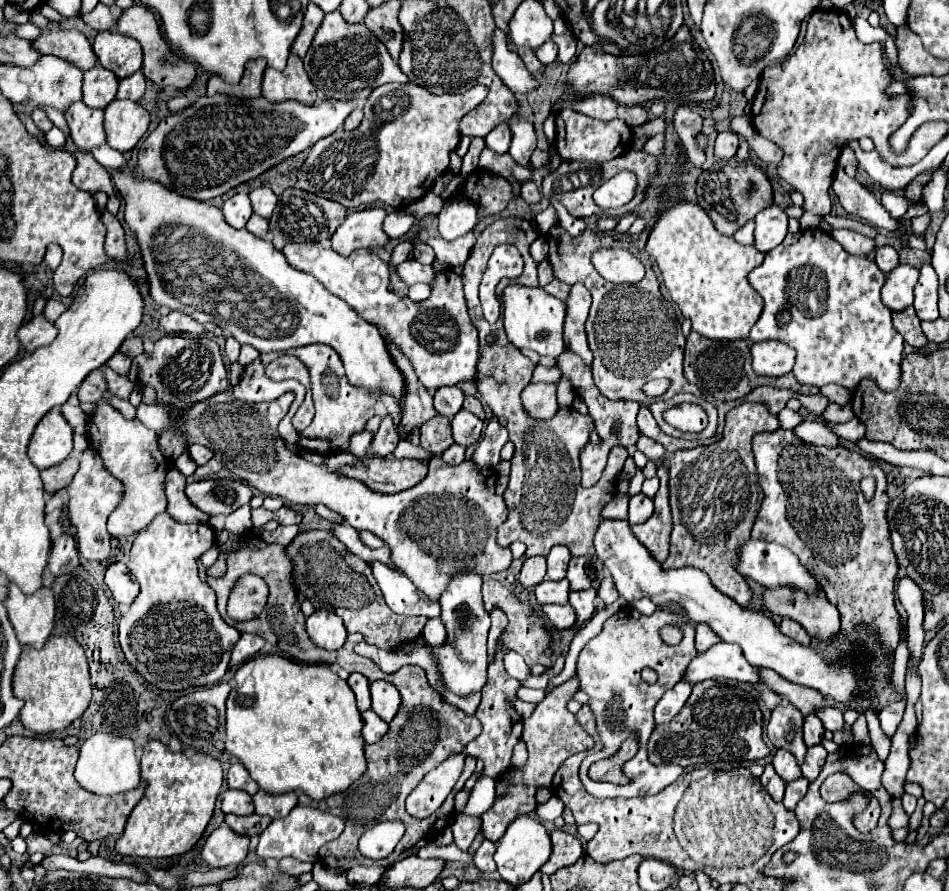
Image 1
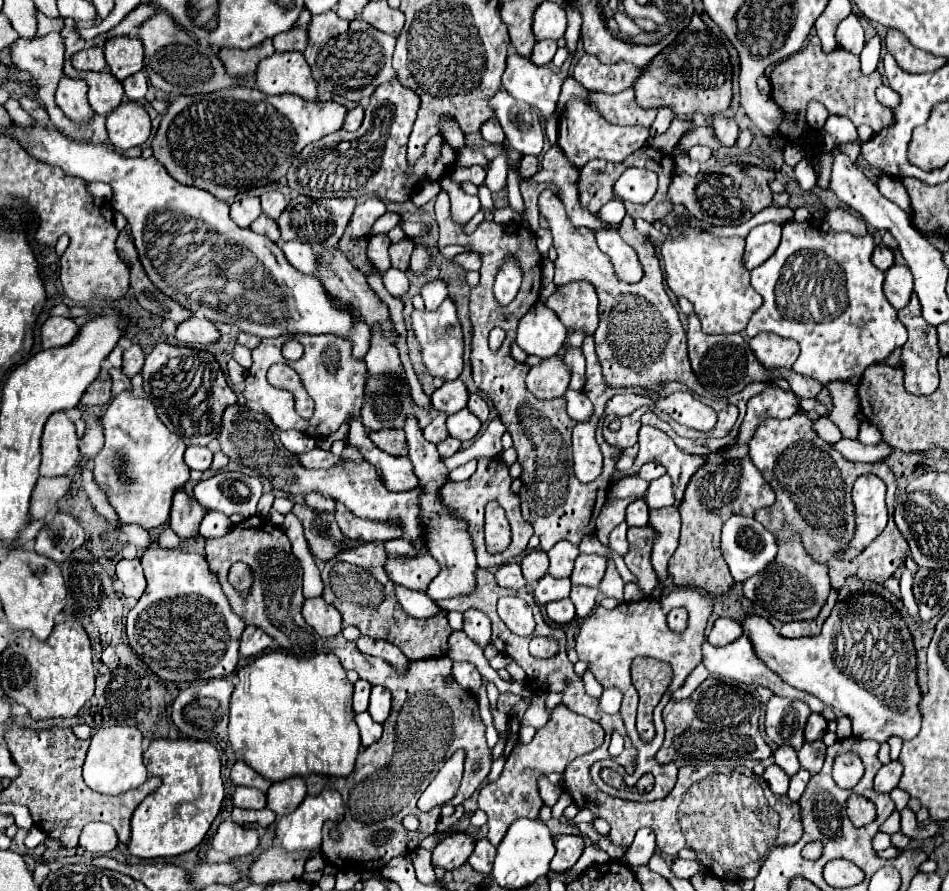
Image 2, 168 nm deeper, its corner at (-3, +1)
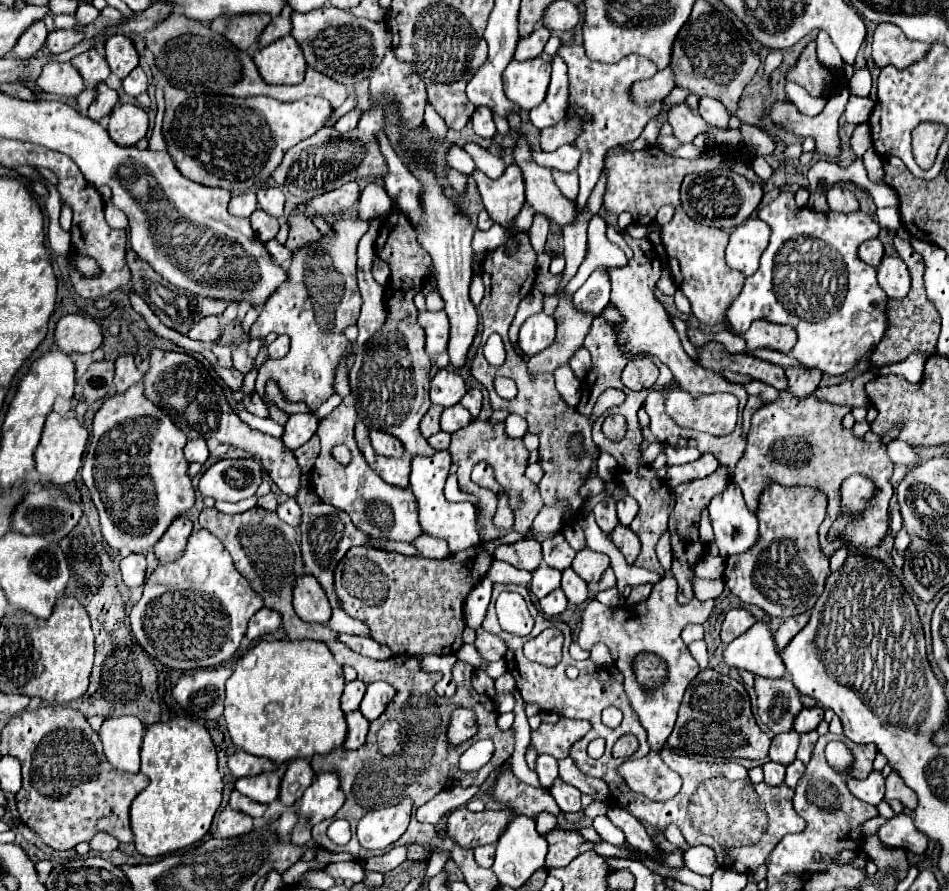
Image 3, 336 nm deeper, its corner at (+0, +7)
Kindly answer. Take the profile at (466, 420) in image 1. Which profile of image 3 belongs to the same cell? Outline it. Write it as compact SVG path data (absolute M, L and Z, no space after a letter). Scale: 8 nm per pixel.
M460 404L450 406L450 408L444 408L444 412L440 416L440 426L448 434L454 434L456 430L468 426L468 422L472 422L472 416Z

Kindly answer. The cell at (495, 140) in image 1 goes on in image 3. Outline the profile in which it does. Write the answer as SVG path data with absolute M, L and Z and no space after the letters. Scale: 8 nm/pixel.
M478 106L476 112L472 114L472 126L474 126L474 132L478 136L494 138L496 124L494 124L494 118L492 118L492 110L486 108L486 106Z

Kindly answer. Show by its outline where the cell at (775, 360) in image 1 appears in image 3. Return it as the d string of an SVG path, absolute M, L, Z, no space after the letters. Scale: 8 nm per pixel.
M766 320L752 322L752 326L744 332L744 338L746 338L746 346L750 350L770 348L770 350L784 352L784 354L790 354L792 346L796 344L794 328L772 324Z

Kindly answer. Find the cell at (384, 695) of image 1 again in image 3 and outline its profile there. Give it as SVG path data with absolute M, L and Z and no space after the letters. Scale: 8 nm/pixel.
M374 682L374 684L368 684L366 688L366 694L360 702L360 712L372 722L376 720L384 708L388 706L388 702L392 700L392 696L396 694L396 690L388 684L388 682Z

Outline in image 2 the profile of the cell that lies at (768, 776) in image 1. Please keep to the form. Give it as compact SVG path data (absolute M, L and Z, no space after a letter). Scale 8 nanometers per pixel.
M769 764L763 772L763 780L769 784L771 792L773 794L779 794L783 796L787 792L787 786L789 786L789 776L777 766L777 764Z

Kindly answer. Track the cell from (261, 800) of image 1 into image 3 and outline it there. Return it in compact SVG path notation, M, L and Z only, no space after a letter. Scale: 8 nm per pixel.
M296 758L288 764L286 772L284 772L284 778L280 782L280 796L278 800L290 808L296 804L296 800L302 798L304 790L312 784L314 780L314 772L310 768L310 762L304 760L304 758Z

